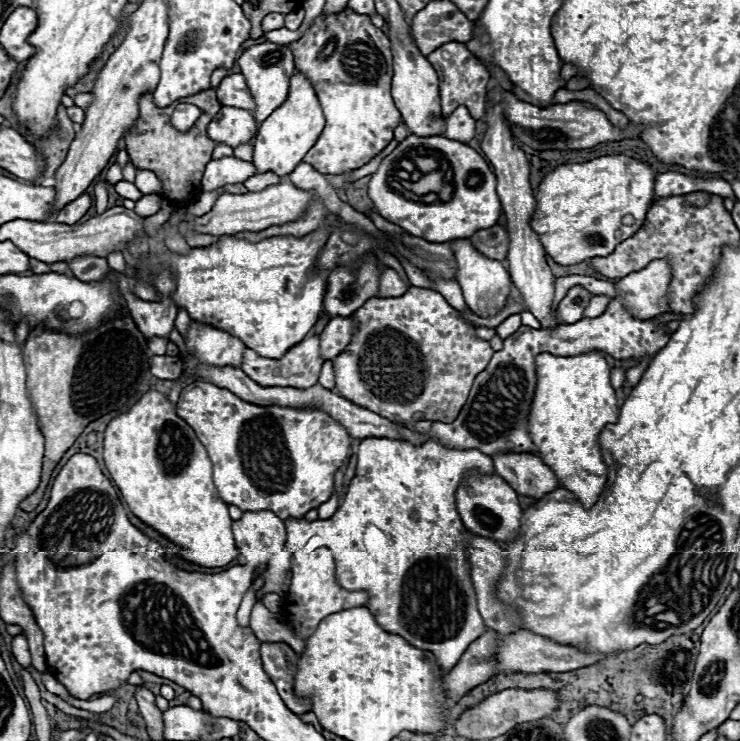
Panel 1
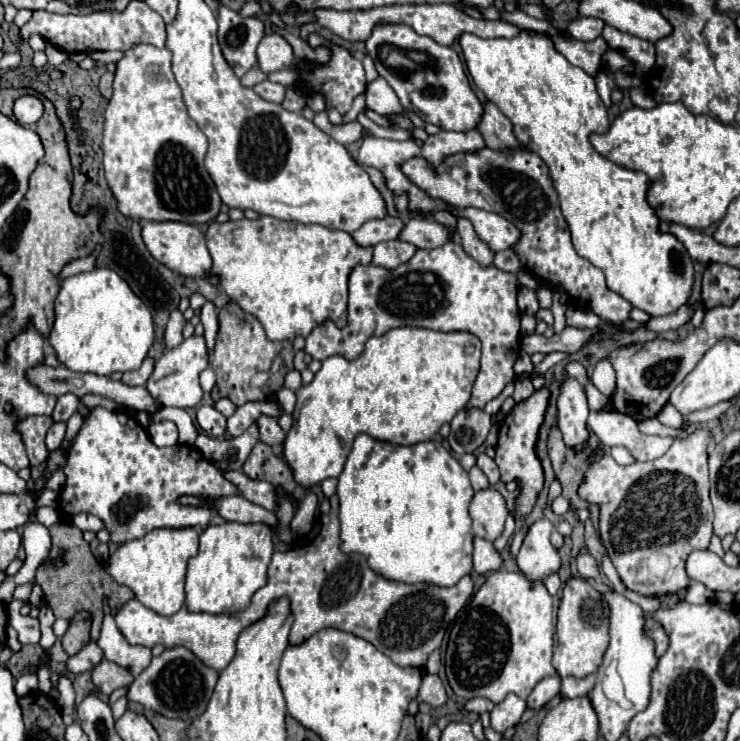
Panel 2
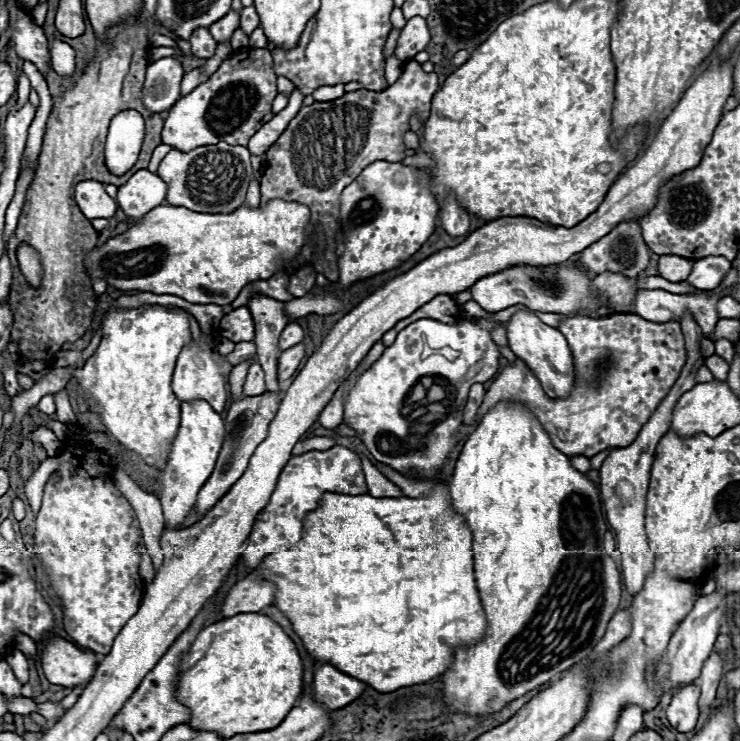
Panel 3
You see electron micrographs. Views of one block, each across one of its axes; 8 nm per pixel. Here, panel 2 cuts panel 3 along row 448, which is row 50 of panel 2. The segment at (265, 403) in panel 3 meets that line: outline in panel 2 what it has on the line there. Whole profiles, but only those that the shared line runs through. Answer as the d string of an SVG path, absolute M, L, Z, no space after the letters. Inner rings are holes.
M220 6L218 44L238 78L256 66L256 46L264 36L264 24L258 18L242 18L238 12Z

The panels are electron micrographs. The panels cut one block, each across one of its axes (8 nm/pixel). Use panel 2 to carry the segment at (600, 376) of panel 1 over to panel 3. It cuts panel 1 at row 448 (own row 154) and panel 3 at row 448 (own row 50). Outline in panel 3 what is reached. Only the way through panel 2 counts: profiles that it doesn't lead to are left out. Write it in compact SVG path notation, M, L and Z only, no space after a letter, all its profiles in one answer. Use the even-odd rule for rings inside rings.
M498 402L492 410L488 410L484 414L484 418L476 426L476 430L468 436L468 440L460 452L460 458L456 462L456 470L454 470L454 476L450 482L450 498L452 498L454 510L458 514L466 516L468 526L474 536L474 554L472 556L474 556L476 584L478 584L478 592L482 598L486 618L488 618L488 632L478 644L474 644L470 648L456 650L452 668L442 676L440 682L444 684L444 700L448 700L448 704L452 704L452 708L456 708L456 712L472 712L478 716L486 716L488 712L498 712L500 708L504 708L504 704L508 704L508 700L516 700L516 696L524 696L524 692L538 688L540 684L552 680L556 674L568 670L570 666L578 664L580 660L584 660L592 654L594 646L604 636L604 630L618 608L620 592L622 592L620 572L618 572L614 560L604 554L602 540L604 540L604 532L606 532L606 518L602 512L602 500L600 500L598 486L586 474L578 472L572 466L570 458L566 454L562 454L552 444L548 432L540 424L540 420L522 402Z

